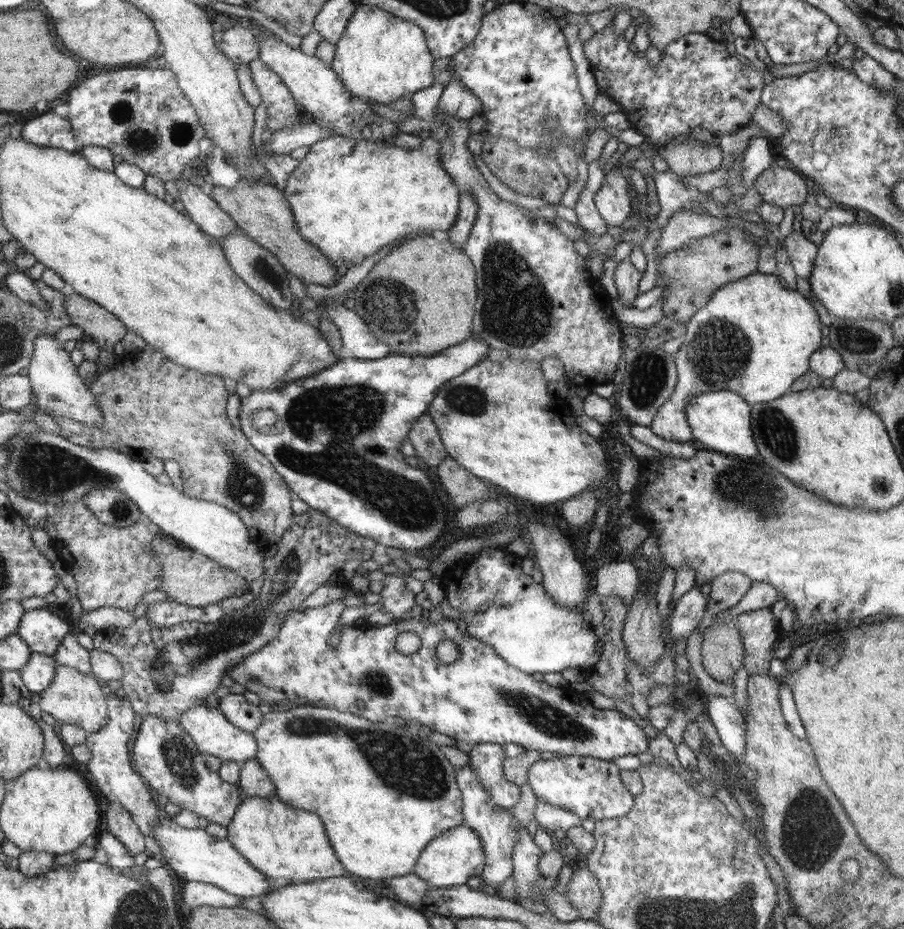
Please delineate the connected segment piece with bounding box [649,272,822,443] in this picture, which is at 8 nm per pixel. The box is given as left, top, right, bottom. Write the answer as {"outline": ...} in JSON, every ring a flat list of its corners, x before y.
{"outline":[[756,272,749,277,721,286,708,304,704,305,687,322,683,344,674,355,677,383,668,401,658,407,650,428,654,434,672,442,690,442,693,438,685,408,690,398,714,390,730,390,741,395,746,402,756,405,768,403,792,391,793,382,810,371,811,358,820,348,822,324,814,306,796,290,784,288,779,276]]}

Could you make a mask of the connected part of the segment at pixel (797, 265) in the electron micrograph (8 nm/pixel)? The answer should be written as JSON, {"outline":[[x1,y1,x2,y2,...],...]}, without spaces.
{"outline":[[792,231,784,237,782,247,788,253,797,276,808,278,813,272,819,245,814,244,802,231]]}

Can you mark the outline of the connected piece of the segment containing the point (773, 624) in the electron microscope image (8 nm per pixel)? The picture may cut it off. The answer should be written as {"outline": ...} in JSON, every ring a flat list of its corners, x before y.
{"outline":[[772,608,761,610,748,611,737,615,737,627,741,634,741,639,744,647,743,667,752,674,768,675,768,668,770,668,770,660,772,656,772,646,778,642,778,622,774,620]]}

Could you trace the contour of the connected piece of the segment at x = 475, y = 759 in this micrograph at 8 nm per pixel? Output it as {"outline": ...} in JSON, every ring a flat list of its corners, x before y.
{"outline":[[492,742,473,744,467,754,469,763,476,772,482,786,489,791,489,795,498,807,512,811,520,800,518,785,508,781,502,771,502,761,506,758,504,747]]}

